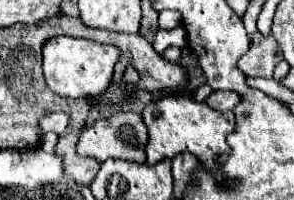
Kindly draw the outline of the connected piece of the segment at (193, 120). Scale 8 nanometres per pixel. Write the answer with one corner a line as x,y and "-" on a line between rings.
167,95
143,109
143,121
149,129
147,143
147,165
155,165
161,159
171,159
179,153
193,153
199,157
203,169
213,169
217,165
219,155
229,155
231,147
227,145
227,135
235,131
235,115
233,111
217,113
209,109
209,105
193,101
183,95

